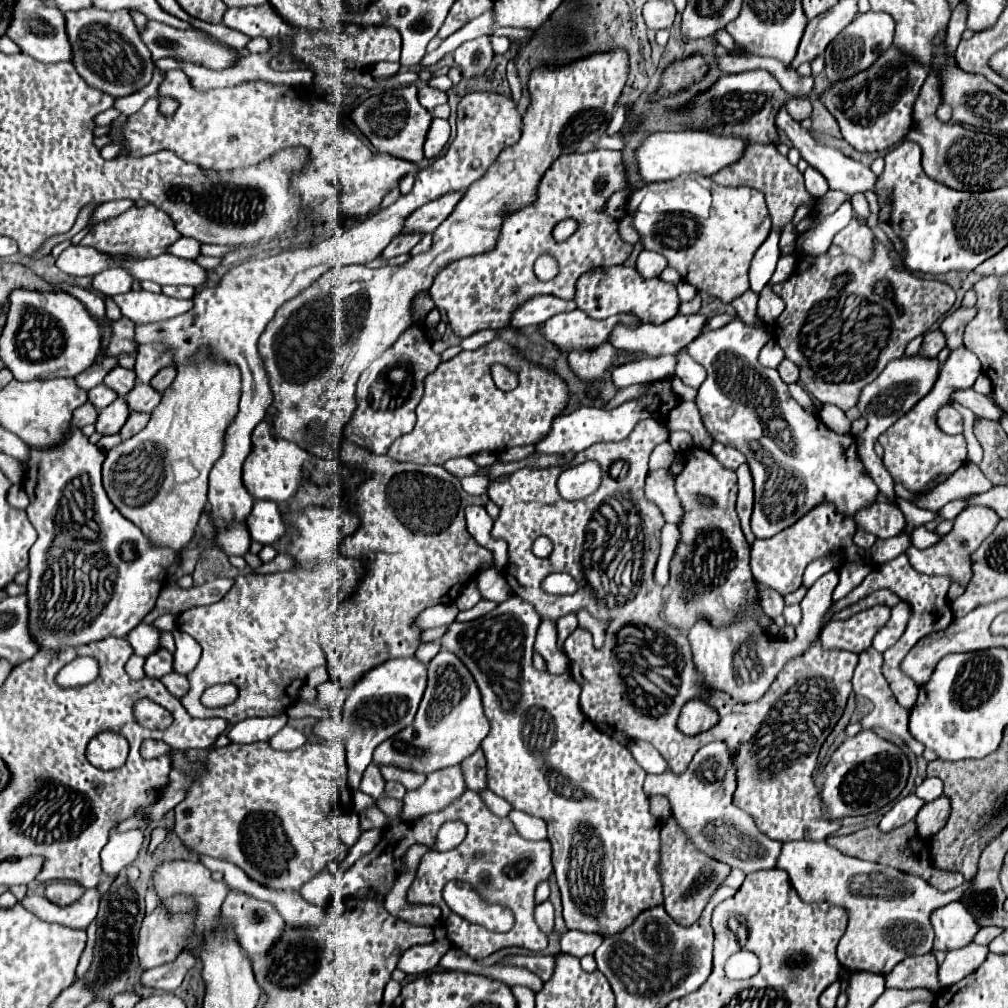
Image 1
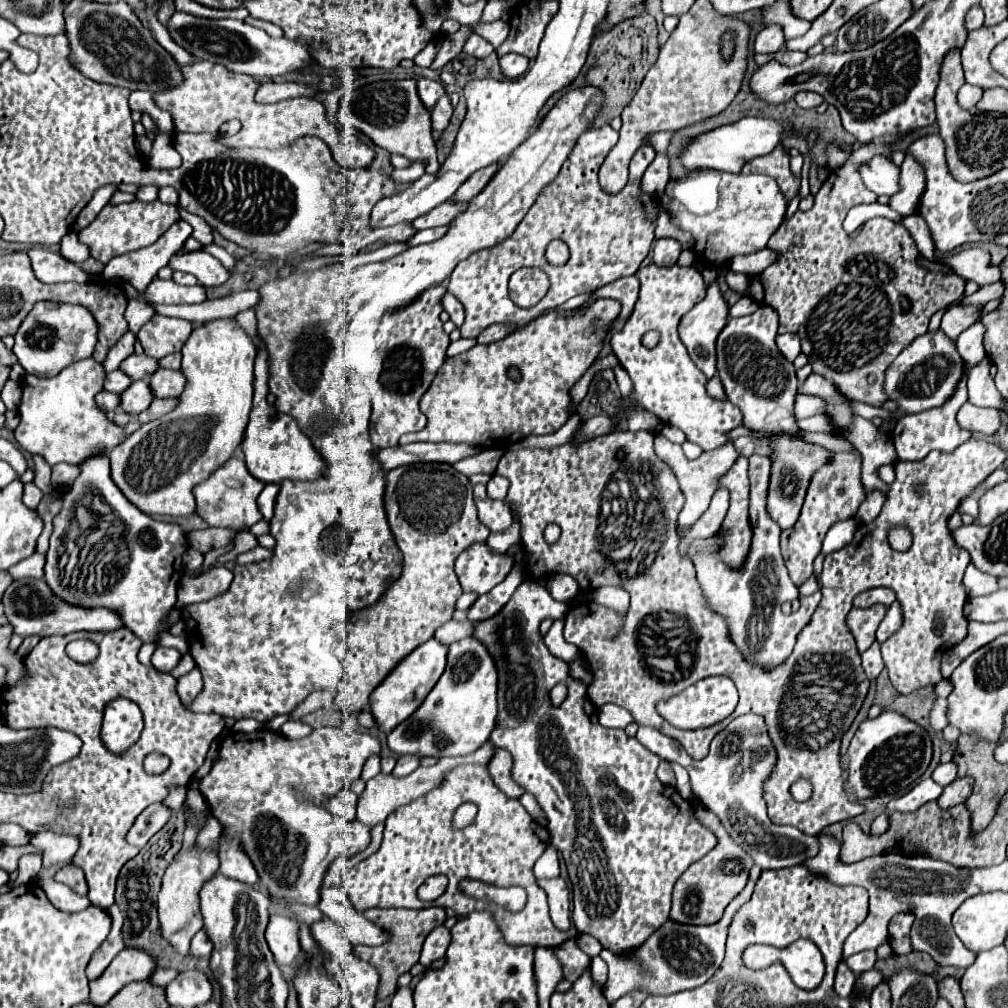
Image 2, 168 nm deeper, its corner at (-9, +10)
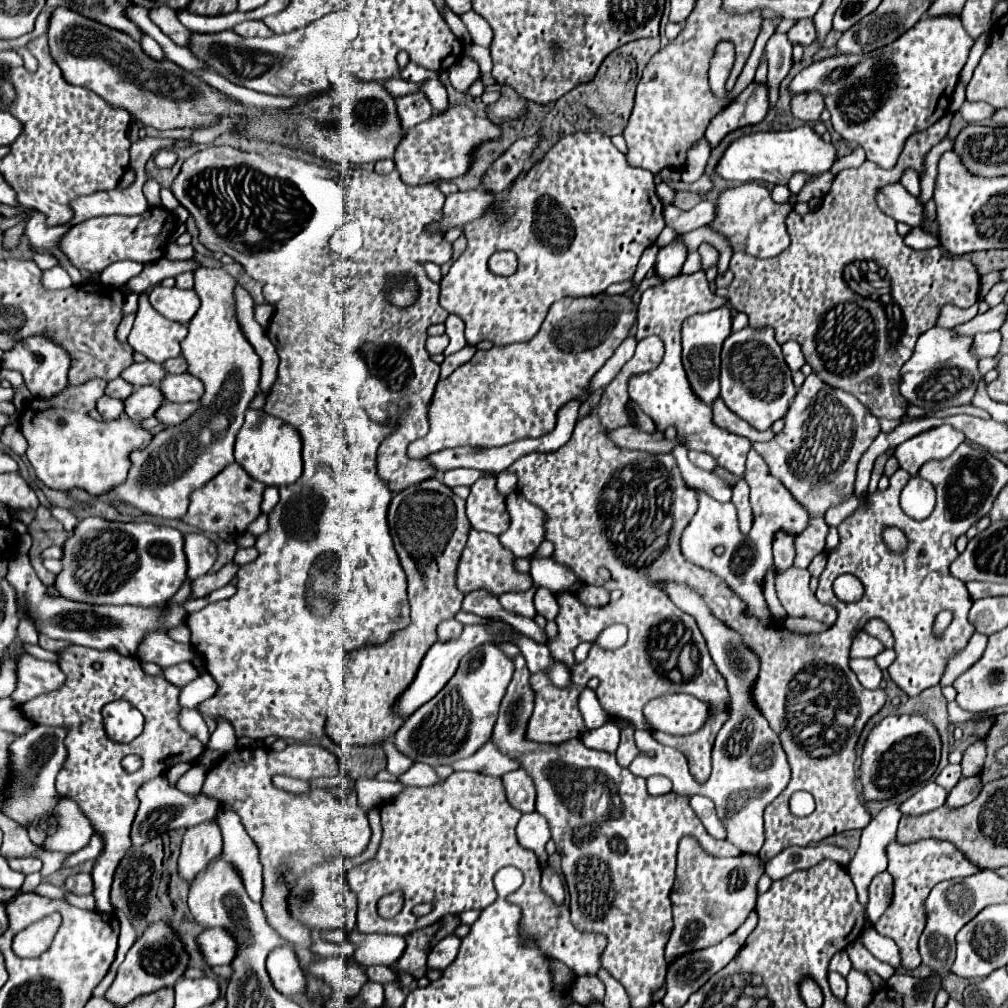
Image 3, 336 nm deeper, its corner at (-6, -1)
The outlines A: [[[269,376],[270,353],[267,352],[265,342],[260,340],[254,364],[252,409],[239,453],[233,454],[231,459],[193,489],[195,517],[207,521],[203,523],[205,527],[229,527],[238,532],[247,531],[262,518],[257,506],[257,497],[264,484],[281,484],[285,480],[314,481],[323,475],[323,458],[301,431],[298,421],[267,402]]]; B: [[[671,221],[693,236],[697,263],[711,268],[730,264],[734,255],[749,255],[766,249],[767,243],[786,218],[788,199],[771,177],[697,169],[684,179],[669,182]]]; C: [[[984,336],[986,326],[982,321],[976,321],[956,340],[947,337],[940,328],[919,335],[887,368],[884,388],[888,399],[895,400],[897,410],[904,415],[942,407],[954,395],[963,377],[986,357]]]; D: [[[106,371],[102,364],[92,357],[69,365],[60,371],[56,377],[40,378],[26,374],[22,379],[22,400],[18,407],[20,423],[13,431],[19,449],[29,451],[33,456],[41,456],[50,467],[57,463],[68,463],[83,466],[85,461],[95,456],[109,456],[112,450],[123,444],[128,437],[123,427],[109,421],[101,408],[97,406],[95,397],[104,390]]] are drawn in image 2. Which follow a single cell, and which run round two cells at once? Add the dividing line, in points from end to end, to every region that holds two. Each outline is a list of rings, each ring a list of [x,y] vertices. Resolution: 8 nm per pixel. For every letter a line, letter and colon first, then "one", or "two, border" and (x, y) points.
A: two, border (239, 453), (244, 459), (246, 468), (263, 484)
B: one
C: two, border (956, 340), (956, 349), (965, 361), (965, 370), (967, 372)
D: one

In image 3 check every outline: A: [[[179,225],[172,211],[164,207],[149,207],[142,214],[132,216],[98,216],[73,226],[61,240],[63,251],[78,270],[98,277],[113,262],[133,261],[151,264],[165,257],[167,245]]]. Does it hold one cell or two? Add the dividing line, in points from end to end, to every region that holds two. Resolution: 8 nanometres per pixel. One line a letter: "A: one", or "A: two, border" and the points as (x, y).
A: one

